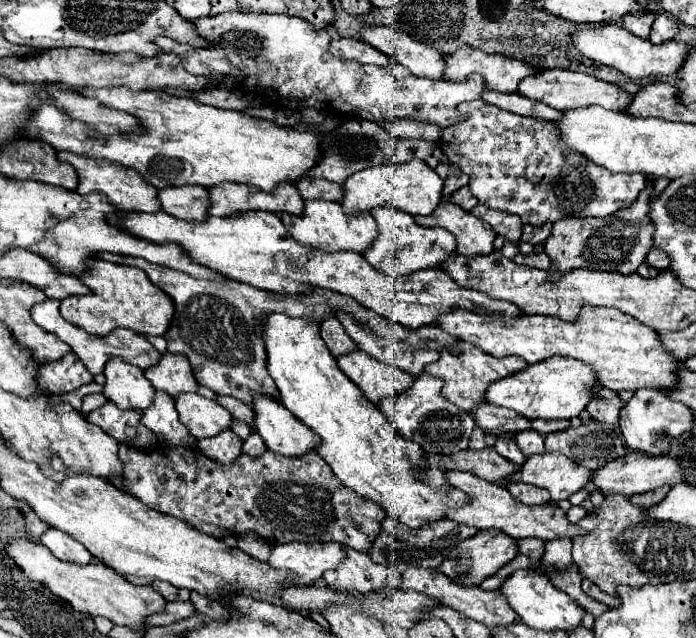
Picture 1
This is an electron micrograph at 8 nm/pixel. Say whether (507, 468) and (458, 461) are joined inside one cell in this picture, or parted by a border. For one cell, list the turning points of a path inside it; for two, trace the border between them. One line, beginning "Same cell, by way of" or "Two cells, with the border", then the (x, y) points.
Same cell, by way of (483, 468)

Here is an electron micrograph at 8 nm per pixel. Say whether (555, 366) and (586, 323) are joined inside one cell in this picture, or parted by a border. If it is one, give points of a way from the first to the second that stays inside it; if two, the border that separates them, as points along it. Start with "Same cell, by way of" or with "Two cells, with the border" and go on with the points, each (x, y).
Two cells, with the border (527, 364), (537, 363), (554, 355), (573, 357), (593, 368), (594, 375), (597, 376), (598, 386)

